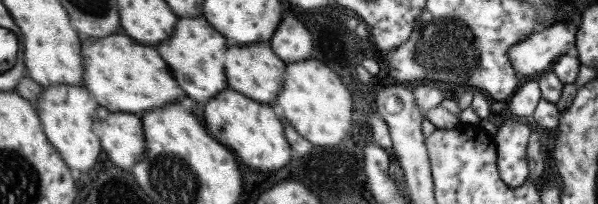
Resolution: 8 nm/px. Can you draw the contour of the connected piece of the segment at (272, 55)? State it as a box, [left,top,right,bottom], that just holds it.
[226,43,286,103]

